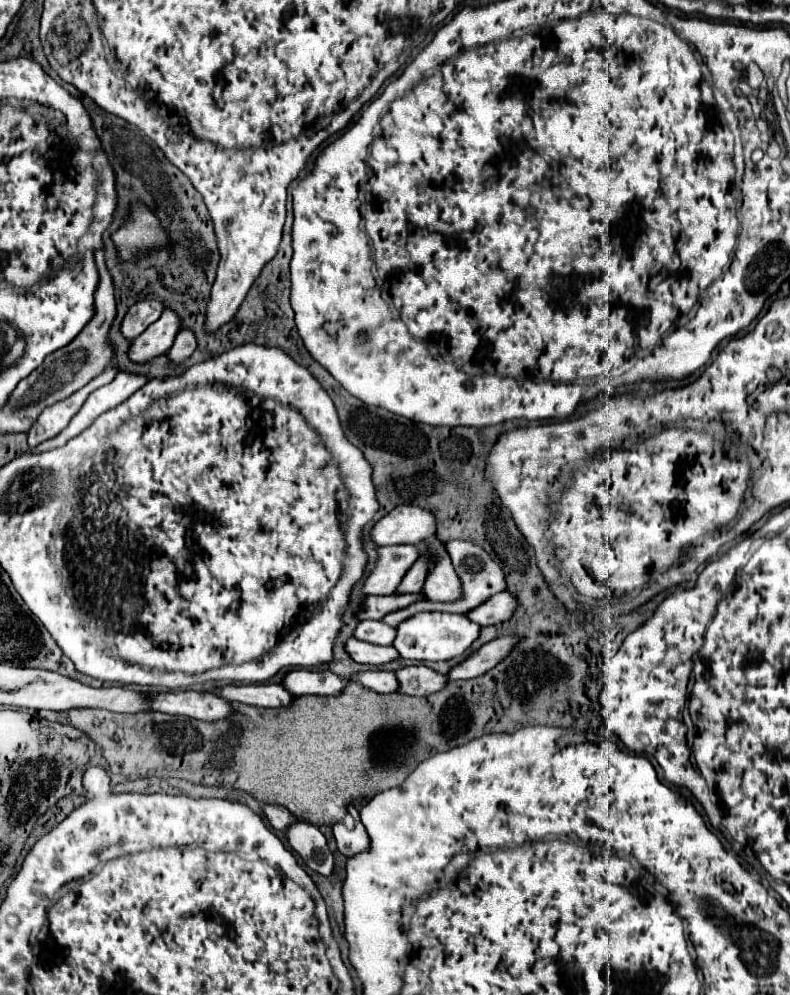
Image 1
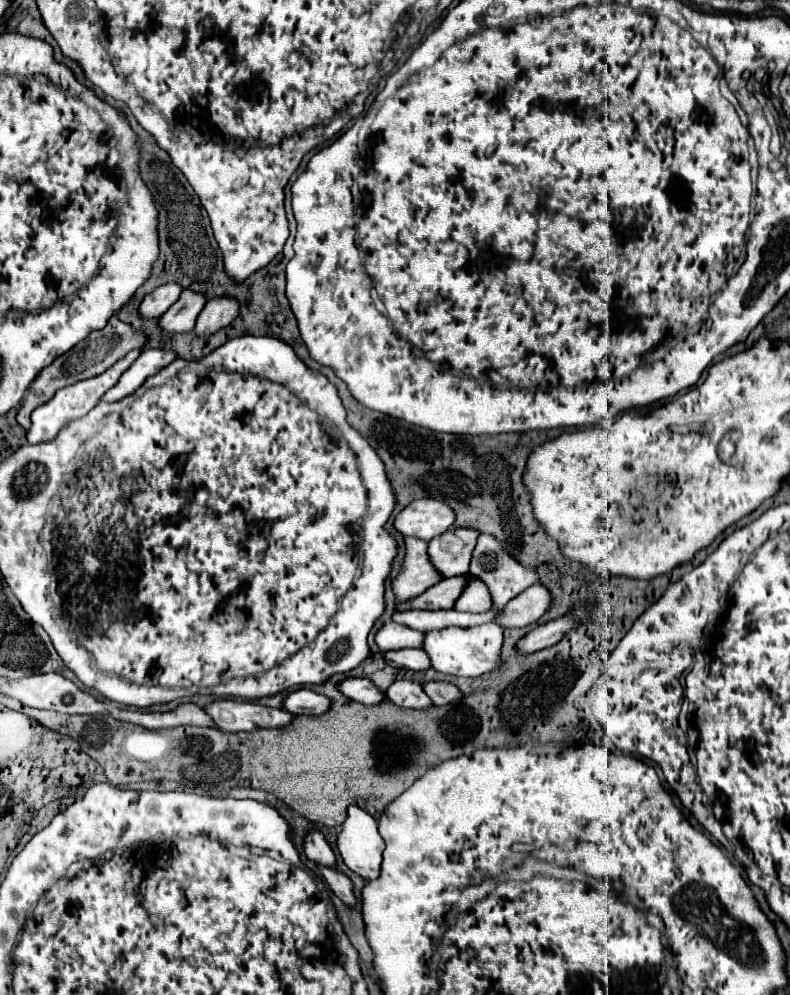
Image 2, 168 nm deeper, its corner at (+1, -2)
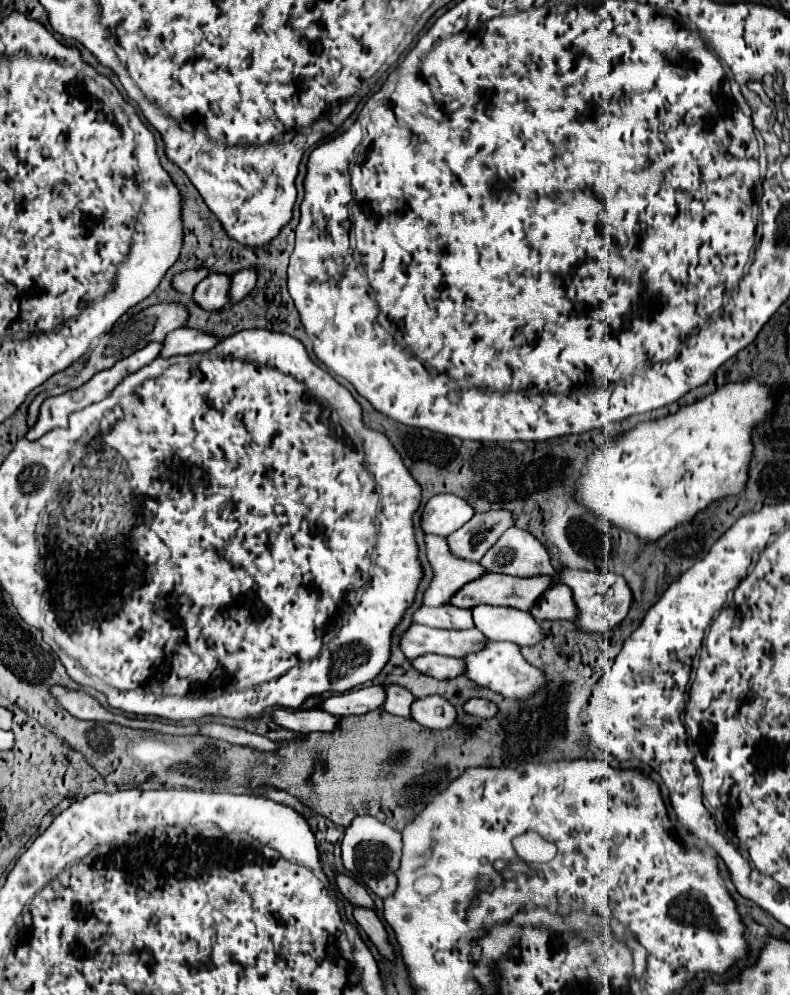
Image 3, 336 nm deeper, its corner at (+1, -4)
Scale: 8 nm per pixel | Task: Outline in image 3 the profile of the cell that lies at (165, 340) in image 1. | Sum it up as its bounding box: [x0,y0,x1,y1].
[193,273,231,311]

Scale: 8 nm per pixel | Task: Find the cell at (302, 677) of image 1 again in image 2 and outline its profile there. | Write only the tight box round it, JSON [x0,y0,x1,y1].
[337,677,385,705]

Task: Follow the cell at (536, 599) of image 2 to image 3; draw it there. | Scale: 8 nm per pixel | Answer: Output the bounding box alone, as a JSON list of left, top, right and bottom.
[531,581,579,621]

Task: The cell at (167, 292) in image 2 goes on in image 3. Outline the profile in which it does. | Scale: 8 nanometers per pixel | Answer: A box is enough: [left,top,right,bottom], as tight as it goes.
[173,267,209,295]

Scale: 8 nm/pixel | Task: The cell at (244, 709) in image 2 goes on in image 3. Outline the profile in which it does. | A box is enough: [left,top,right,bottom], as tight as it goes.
[273,709,339,733]

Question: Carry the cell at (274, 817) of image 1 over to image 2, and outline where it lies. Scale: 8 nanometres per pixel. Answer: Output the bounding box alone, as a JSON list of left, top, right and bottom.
[303,827,335,867]

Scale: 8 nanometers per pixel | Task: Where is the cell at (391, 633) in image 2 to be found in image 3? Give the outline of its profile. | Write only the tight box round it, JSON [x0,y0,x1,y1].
[401,625,489,659]

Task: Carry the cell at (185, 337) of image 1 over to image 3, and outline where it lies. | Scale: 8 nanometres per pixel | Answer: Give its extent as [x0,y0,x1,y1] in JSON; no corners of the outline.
[231,267,257,303]

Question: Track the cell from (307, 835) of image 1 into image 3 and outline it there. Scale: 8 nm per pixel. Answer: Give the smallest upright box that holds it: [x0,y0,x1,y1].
[355,907,395,961]

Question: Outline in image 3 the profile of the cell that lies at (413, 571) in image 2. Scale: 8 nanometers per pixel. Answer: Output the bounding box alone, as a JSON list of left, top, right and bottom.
[423,535,489,607]

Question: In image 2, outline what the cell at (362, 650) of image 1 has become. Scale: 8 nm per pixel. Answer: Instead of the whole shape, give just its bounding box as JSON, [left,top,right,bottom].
[381,649,429,671]

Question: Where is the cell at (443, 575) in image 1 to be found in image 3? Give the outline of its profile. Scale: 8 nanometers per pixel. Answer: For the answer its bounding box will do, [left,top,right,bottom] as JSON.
[475,607,543,647]

